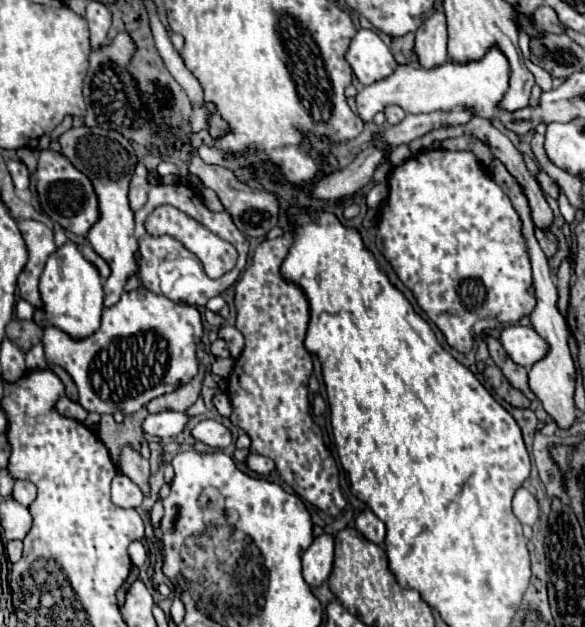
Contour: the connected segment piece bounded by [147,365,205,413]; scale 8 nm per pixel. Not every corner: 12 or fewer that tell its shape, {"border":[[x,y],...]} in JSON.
{"border":[[205,365],[189,383],[147,403],[149,413],[187,411],[201,395]]}

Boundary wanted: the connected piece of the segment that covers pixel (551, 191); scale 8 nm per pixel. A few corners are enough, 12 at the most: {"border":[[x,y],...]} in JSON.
{"border":[[541,171],[537,181],[547,195],[559,199],[559,185]]}

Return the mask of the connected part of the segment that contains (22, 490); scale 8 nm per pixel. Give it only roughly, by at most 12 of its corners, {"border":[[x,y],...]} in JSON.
{"border":[[15,481],[13,499],[29,507],[37,497],[31,481]]}

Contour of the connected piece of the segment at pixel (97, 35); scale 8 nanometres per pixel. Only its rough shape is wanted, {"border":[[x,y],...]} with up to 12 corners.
{"border":[[97,1],[87,3],[91,49],[103,47],[111,11]]}

